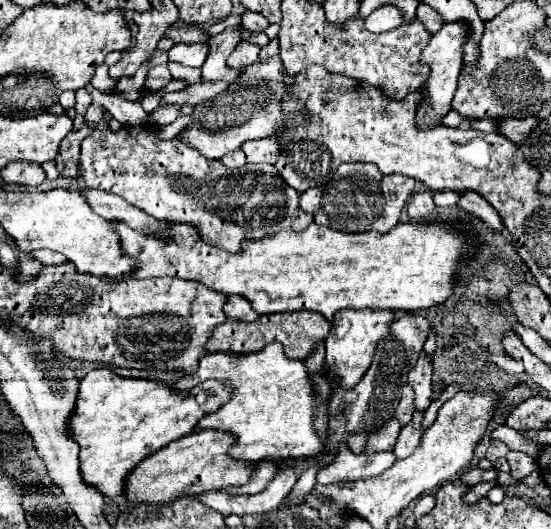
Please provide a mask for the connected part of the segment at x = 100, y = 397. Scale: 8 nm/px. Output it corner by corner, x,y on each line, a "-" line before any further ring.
110,368
90,370
78,388
76,412
70,432
80,444
82,476
116,504
126,504
126,478
150,454
170,442
190,434
210,412
218,410
232,396
230,386
206,380
188,392
178,392
172,384
144,378
122,378

